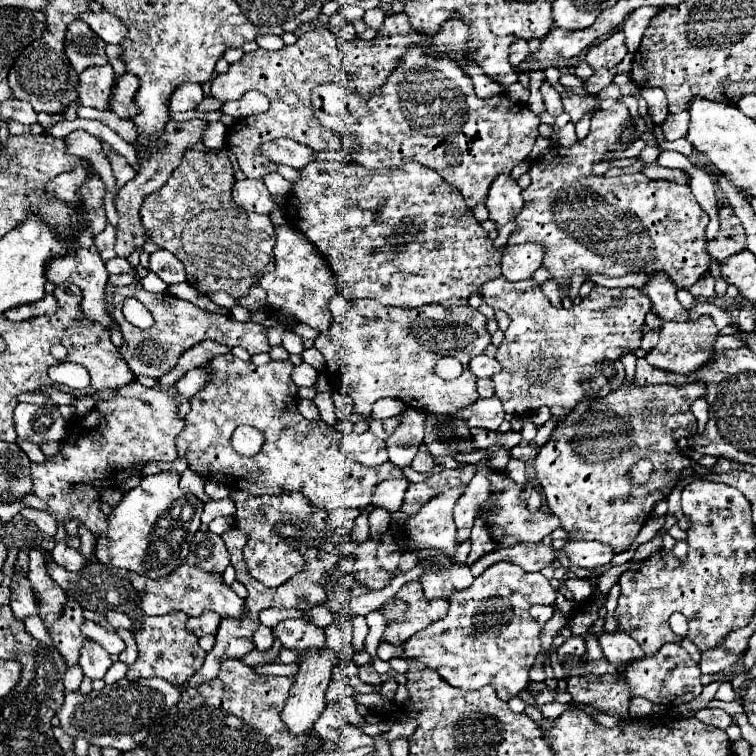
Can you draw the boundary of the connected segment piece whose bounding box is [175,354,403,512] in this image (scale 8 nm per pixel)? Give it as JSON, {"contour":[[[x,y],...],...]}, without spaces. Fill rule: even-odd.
{"contour":[[[225,354],[209,360],[205,370],[207,384],[191,398],[185,428],[175,440],[179,458],[185,458],[189,470],[205,480],[249,490],[255,496],[279,496],[299,490],[315,506],[331,512],[337,508],[363,508],[363,500],[369,500],[375,484],[403,474],[391,462],[371,468],[347,458],[339,448],[339,432],[333,426],[321,420],[305,420],[297,412],[297,384],[291,380],[293,364],[289,360],[255,366]],[[241,424],[249,424],[265,434],[265,442],[253,458],[239,456],[229,444],[233,430]]]}

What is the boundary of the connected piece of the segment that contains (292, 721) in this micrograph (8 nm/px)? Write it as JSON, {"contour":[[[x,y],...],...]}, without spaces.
{"contour":[[[317,650],[317,652],[307,652],[305,662],[299,666],[299,672],[295,676],[295,684],[289,692],[289,700],[281,712],[281,718],[289,730],[291,736],[303,736],[309,730],[313,730],[315,720],[323,714],[325,710],[325,692],[327,684],[331,680],[331,666],[337,662],[337,658],[327,652],[327,650]]]}

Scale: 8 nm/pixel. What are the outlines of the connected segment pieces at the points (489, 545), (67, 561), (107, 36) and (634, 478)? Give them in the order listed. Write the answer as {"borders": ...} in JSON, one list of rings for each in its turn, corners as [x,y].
{"borders":[[[[487,512],[481,520],[475,520],[475,526],[471,530],[471,542],[473,542],[473,548],[469,552],[469,558],[467,558],[467,564],[473,564],[477,558],[481,558],[483,554],[487,552],[493,552],[497,546],[495,546],[495,540],[491,538],[491,532],[489,532],[489,514]]],[[[61,526],[55,534],[55,542],[57,544],[55,544],[51,556],[59,566],[63,566],[67,570],[73,570],[73,572],[79,572],[87,564],[87,558],[79,550],[73,550],[65,544],[65,530],[61,530]]],[[[107,10],[85,12],[81,14],[81,20],[87,22],[91,30],[95,30],[95,34],[103,38],[107,44],[119,44],[123,42],[123,38],[127,38],[127,26],[123,26],[123,22]]],[[[639,460],[639,462],[631,468],[631,474],[627,474],[627,476],[631,478],[631,482],[635,482],[635,484],[639,486],[639,484],[643,484],[643,482],[647,482],[647,480],[651,478],[651,470],[653,470],[651,462]]]]}

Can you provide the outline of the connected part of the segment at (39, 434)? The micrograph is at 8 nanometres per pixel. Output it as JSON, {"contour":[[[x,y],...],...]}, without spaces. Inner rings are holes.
{"contour":[[[19,402],[13,420],[19,440],[43,444],[43,442],[61,442],[67,436],[67,422],[57,412],[57,406],[45,408],[37,404]]]}

